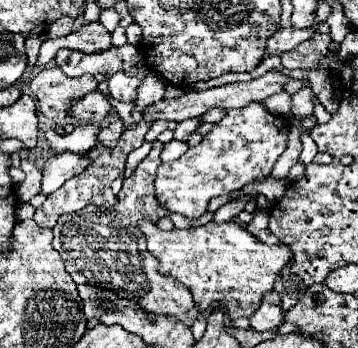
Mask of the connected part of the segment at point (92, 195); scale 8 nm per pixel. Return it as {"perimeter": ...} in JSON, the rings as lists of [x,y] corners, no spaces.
{"perimeter":[[[139,121],[137,127],[127,129],[127,131],[121,135],[117,147],[113,147],[113,149],[101,149],[101,147],[93,149],[93,151],[91,151],[91,159],[93,159],[91,167],[85,169],[81,175],[71,177],[69,181],[65,181],[55,193],[47,195],[47,201],[45,201],[39,209],[35,209],[35,223],[37,223],[39,227],[49,227],[49,229],[51,229],[51,227],[55,225],[55,221],[57,221],[63,213],[79,211],[79,209],[83,209],[83,207],[89,205],[89,203],[91,203],[91,205],[97,205],[97,207],[113,207],[113,205],[115,205],[115,195],[113,195],[111,185],[113,181],[125,171],[125,159],[127,159],[127,155],[129,155],[133,149],[137,149],[137,147],[143,145],[147,129],[149,129],[149,123]]]}

